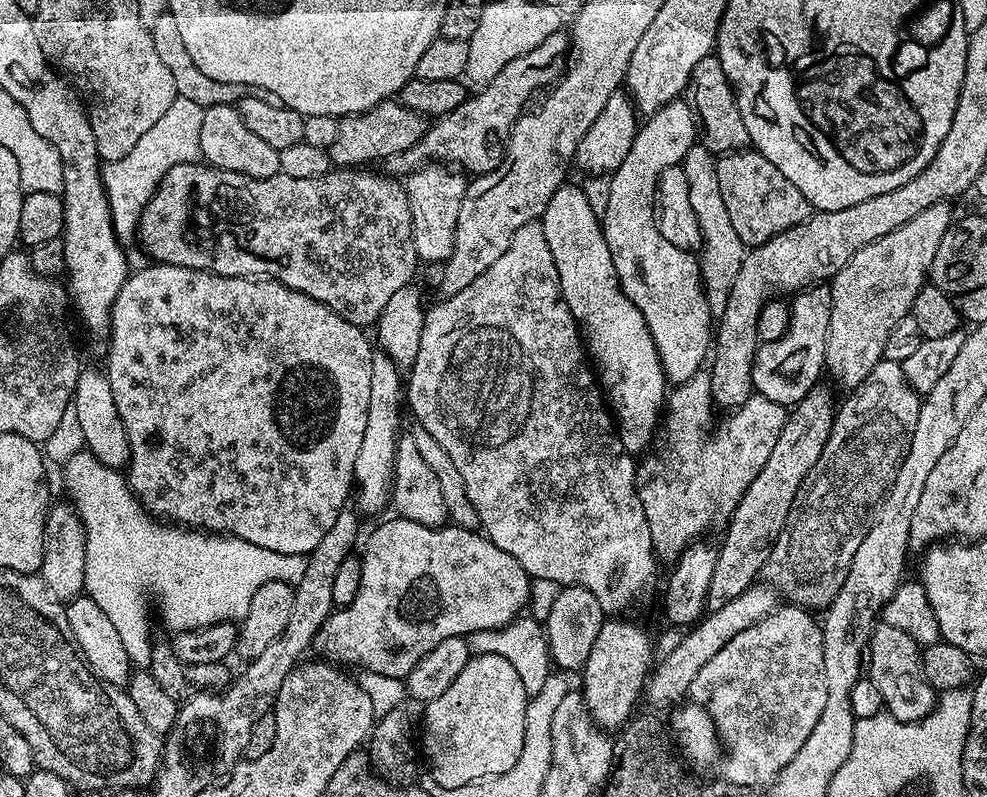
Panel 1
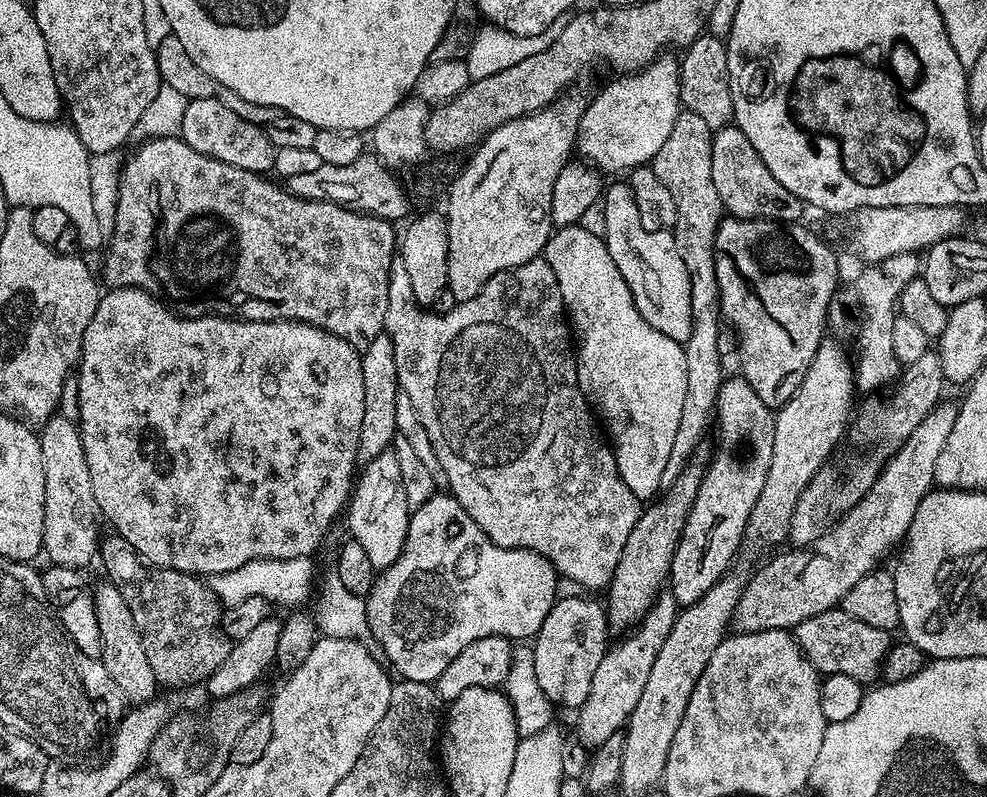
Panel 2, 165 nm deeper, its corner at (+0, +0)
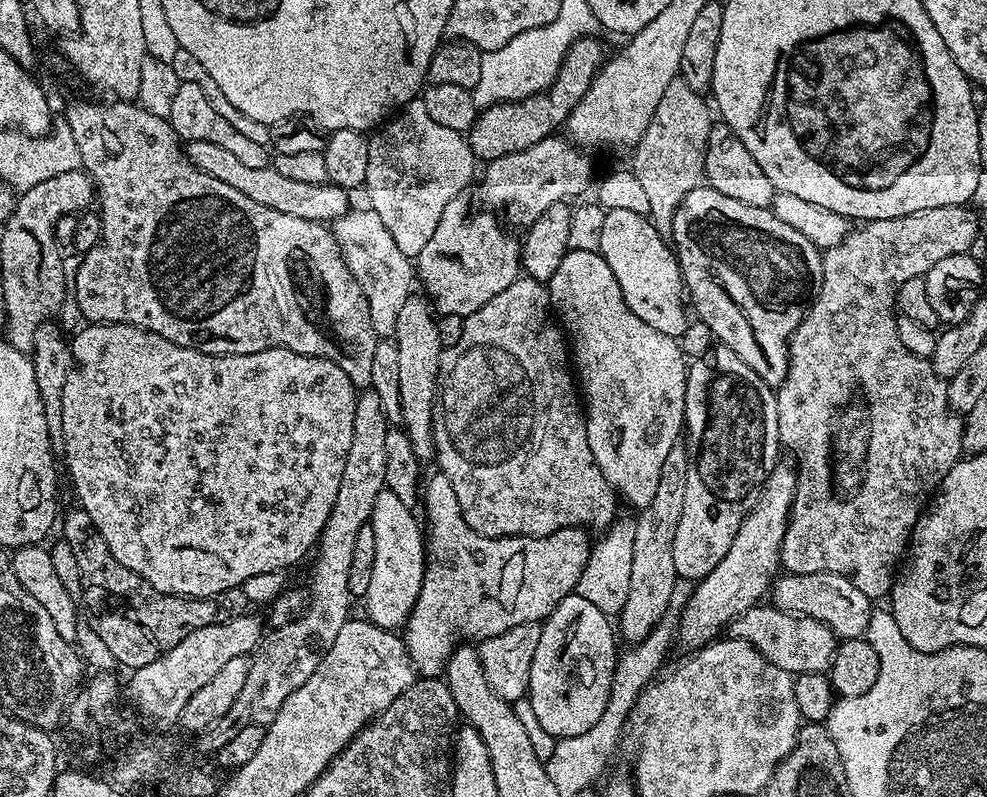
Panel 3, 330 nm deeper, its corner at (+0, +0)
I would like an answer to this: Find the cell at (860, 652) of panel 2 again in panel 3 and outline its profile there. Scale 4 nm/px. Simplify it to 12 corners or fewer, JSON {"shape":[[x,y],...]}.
{"shape":[[746,610],[730,626],[774,666],[827,673],[838,637],[809,616]]}

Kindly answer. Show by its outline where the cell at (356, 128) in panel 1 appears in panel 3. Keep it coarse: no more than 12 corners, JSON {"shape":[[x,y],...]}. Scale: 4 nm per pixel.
{"shape":[[575,40],[547,92],[483,109],[466,133],[477,161],[563,129],[605,59]]}

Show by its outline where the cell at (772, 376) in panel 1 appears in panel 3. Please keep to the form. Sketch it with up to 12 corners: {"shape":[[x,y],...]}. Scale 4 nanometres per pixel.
{"shape":[[690,190],[670,247],[698,320],[779,388],[821,249]]}

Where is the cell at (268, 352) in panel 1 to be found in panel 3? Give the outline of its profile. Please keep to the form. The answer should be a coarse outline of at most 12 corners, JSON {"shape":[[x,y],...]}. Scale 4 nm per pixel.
{"shape":[[85,323],[62,464],[207,600],[315,549],[358,389]]}

